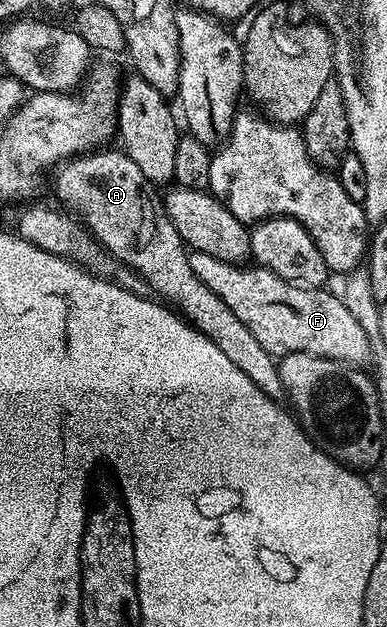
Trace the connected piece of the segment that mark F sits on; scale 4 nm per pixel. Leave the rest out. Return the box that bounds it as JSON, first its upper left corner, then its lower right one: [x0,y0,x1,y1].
[188,251,371,368]

